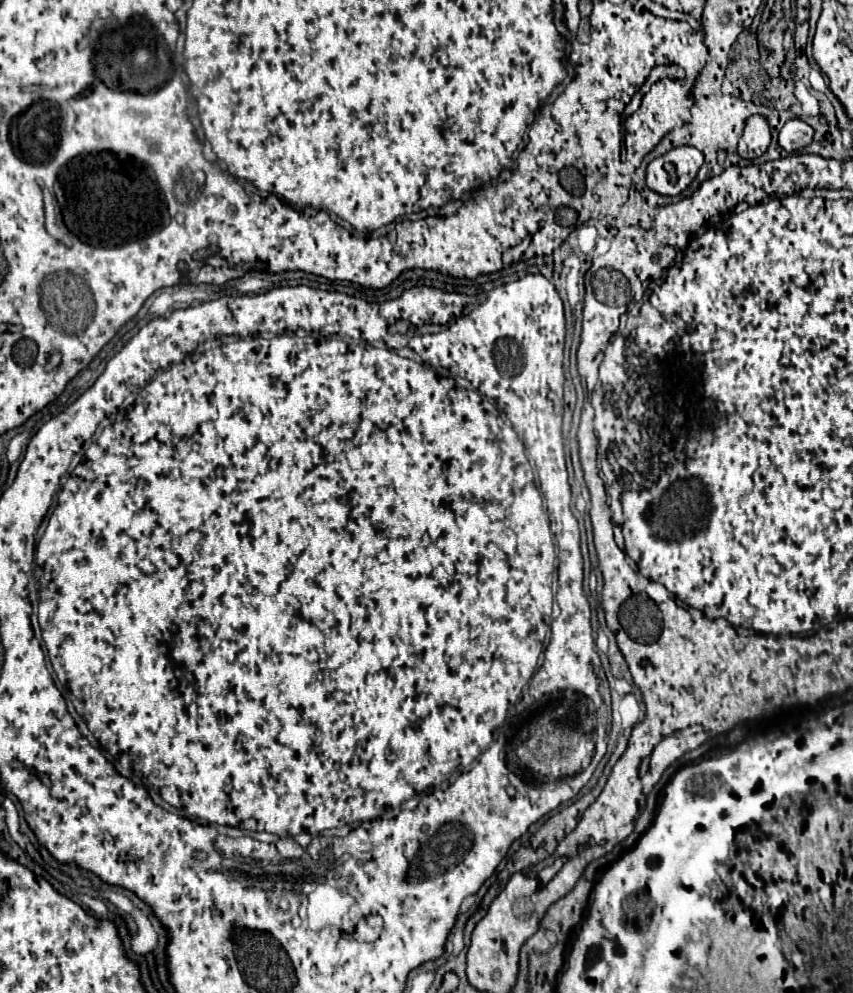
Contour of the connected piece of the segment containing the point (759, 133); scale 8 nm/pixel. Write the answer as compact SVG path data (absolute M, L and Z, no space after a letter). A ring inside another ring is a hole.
M750 115L746 119L746 127L742 139L738 143L738 155L746 159L760 157L770 145L770 125L762 115Z

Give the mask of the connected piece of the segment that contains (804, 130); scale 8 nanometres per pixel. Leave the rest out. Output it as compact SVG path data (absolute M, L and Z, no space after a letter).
M790 119L782 127L778 143L780 143L782 149L794 153L794 151L800 151L806 145L810 145L812 137L814 137L814 129L806 121L802 121L802 119Z

